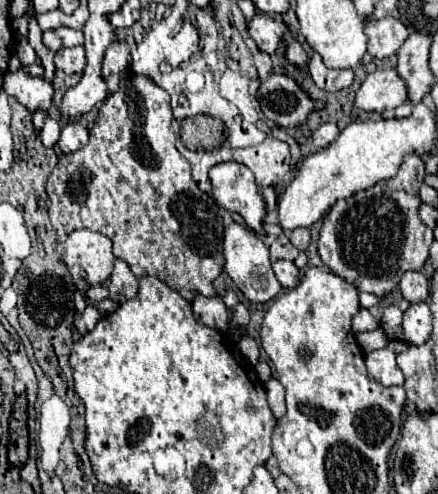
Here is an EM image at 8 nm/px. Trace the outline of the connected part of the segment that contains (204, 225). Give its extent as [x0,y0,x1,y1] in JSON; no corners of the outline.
[47,74,223,302]

